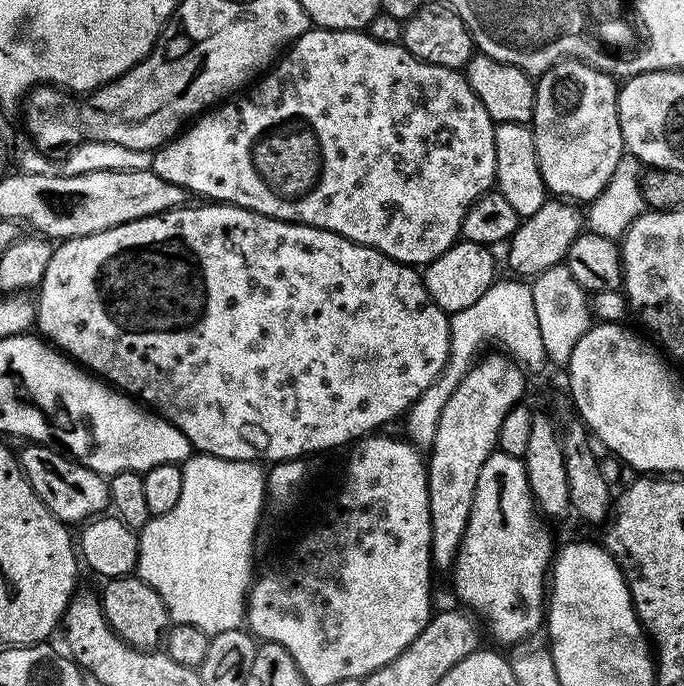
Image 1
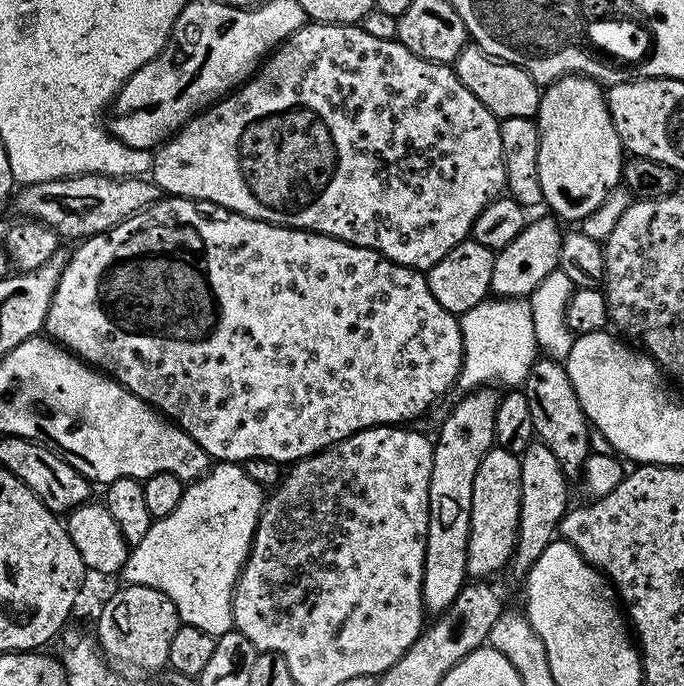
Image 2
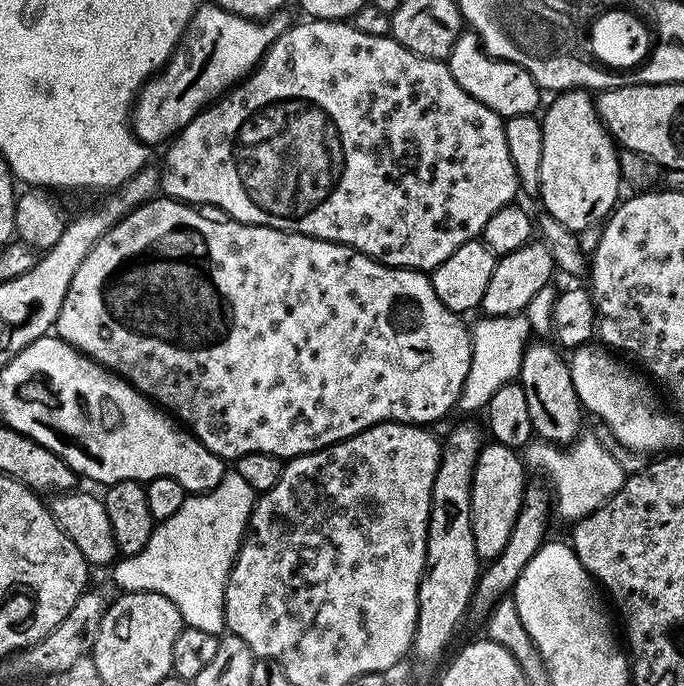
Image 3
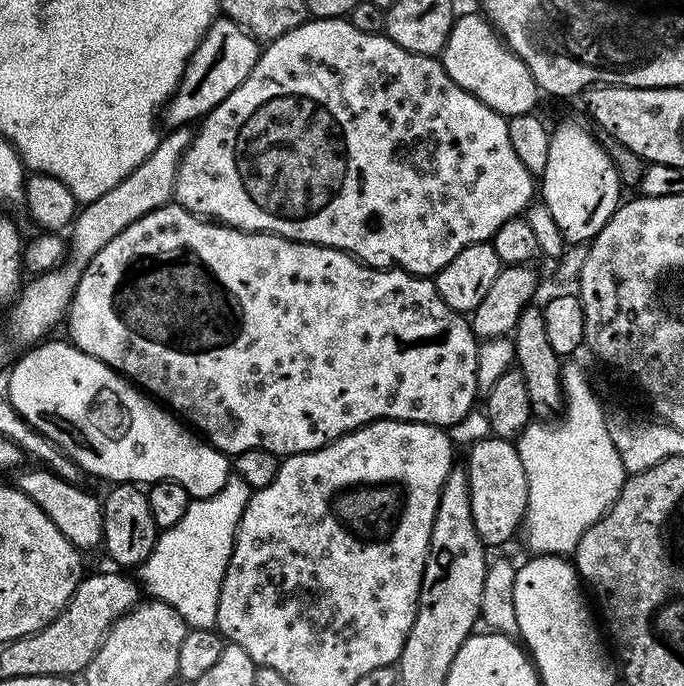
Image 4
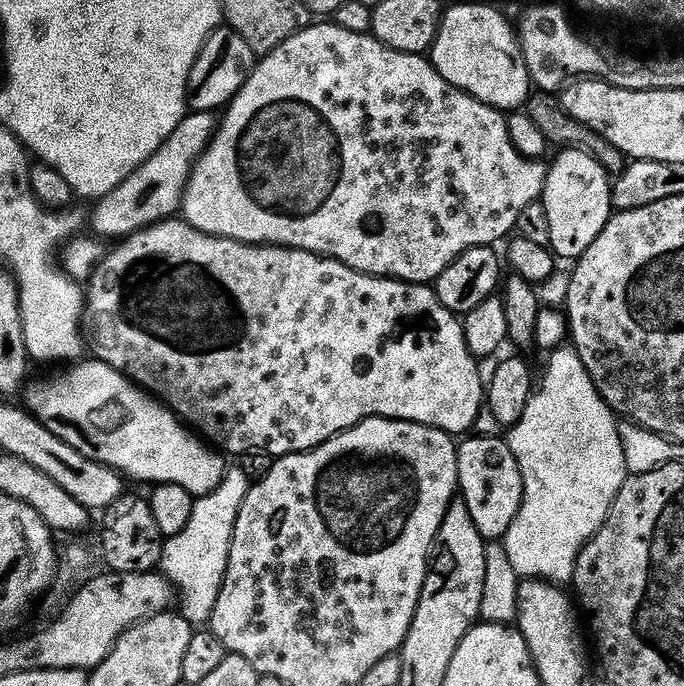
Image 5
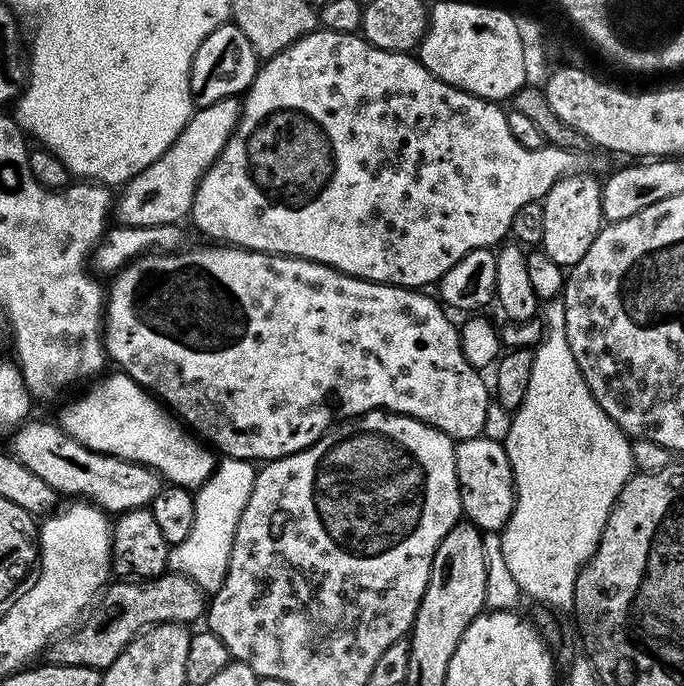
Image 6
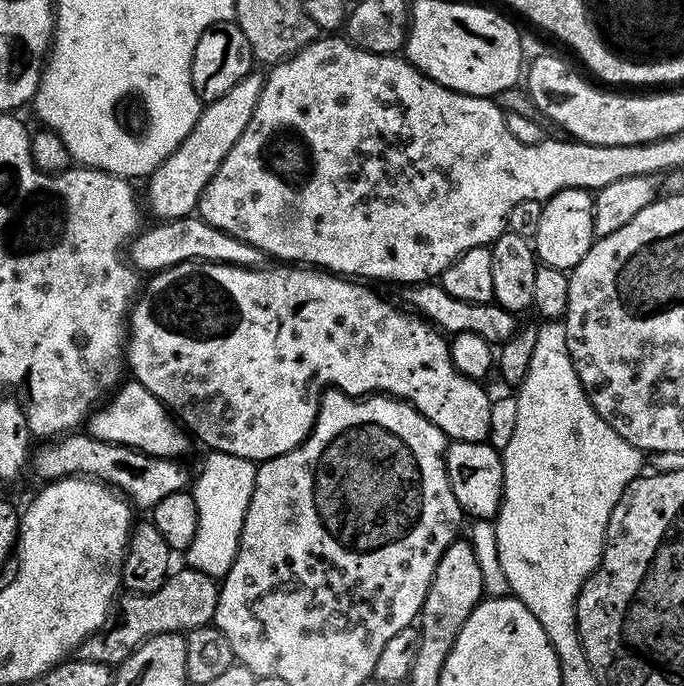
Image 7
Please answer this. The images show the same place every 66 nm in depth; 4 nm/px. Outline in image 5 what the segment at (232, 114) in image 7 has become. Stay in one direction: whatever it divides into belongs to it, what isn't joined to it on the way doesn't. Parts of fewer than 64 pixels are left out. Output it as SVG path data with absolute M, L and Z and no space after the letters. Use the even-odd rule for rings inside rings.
M192 110L185 114L178 126L174 126L174 130L170 130L168 137L160 143L158 150L146 158L146 162L126 174L126 178L122 178L114 190L91 205L91 231L100 238L123 238L148 224L169 219L179 209L190 170L208 145L208 139L215 132L217 123L217 117L212 112Z

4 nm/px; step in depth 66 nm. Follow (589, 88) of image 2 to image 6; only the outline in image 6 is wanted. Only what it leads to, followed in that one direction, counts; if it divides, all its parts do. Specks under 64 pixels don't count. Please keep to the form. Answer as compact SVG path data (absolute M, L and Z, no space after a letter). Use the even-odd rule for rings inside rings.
M573 174L564 176L557 184L550 186L550 190L544 195L544 217L542 218L542 250L550 258L554 258L554 262L558 262L560 267L568 270L573 264L576 264L582 258L582 254L586 254L586 250L590 250L590 242L594 242L594 238L600 233L602 225L605 223L602 214L602 194L600 193L601 181L595 180L592 176L584 176L588 174Z

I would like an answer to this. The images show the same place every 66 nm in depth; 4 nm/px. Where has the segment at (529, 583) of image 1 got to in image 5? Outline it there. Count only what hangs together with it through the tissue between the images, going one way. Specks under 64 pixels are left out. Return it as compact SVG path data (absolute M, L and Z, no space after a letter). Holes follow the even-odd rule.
M465 435L456 446L458 496L463 500L466 510L470 510L470 518L474 518L478 534L485 541L496 542L506 534L507 527L518 514L520 499L523 498L522 474L503 435L472 435Z

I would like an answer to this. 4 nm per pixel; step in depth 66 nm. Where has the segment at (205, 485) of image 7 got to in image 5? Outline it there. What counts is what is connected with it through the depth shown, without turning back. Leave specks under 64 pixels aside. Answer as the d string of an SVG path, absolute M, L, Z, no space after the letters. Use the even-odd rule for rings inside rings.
M229 467L218 486L204 496L192 501L190 522L178 534L167 537L160 555L159 571L174 585L178 593L178 611L194 626L207 625L222 586L226 570L226 558L230 550L230 538L234 522L238 518L238 506L246 498L250 477L240 468Z

